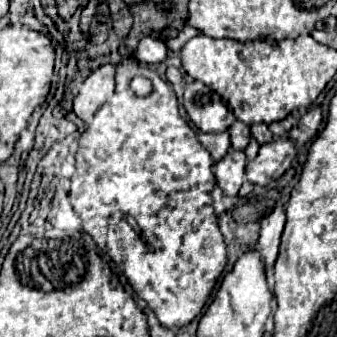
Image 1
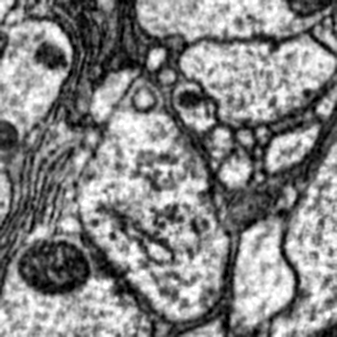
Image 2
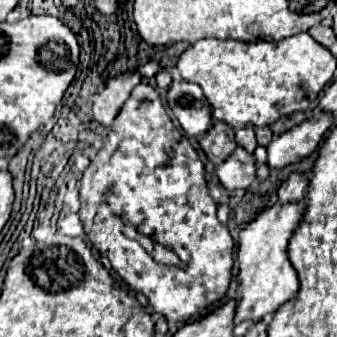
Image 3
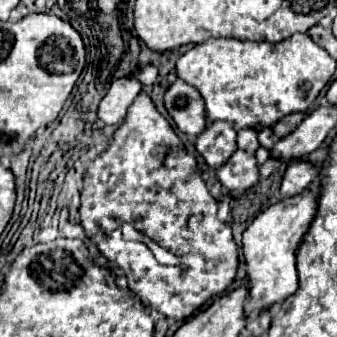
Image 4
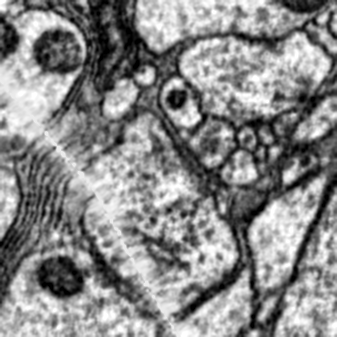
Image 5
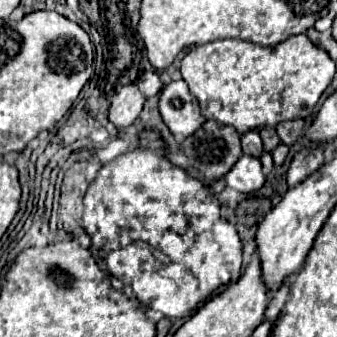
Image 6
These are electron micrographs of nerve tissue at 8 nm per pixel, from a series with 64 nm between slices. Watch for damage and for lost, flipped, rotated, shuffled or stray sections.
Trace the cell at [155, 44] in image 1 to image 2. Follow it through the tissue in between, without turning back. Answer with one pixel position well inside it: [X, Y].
[157, 57]

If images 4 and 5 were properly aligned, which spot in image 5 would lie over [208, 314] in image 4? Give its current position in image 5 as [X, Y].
[206, 310]

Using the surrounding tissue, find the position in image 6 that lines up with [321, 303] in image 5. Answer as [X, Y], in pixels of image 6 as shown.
[323, 307]

